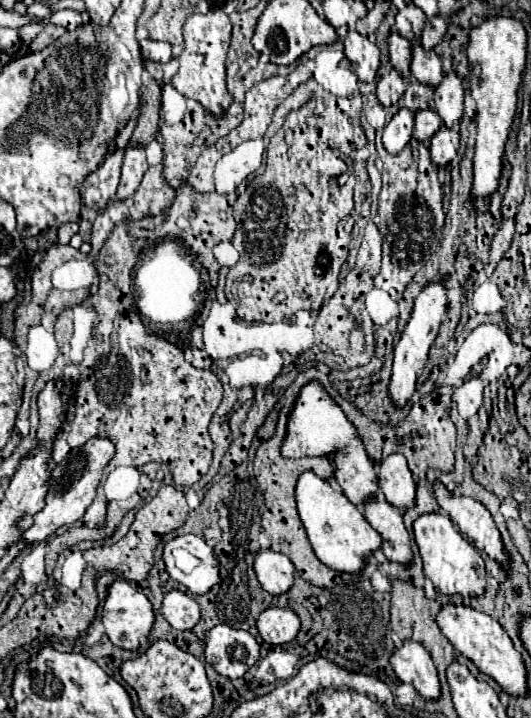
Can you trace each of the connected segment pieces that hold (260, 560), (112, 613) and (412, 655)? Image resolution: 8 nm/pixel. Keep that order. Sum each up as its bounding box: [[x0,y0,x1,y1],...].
[[255,551,295,595],[103,579,155,651],[391,641,441,701]]

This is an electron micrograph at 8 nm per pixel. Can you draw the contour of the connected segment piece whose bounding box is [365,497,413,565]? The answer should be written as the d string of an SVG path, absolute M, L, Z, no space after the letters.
M375 497L365 505L365 517L369 525L381 535L383 539L383 553L389 561L411 565L413 551L411 539L403 525L403 515L399 509L389 505L383 497Z

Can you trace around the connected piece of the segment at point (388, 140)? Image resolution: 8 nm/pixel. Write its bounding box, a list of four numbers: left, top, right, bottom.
[381,109,413,155]

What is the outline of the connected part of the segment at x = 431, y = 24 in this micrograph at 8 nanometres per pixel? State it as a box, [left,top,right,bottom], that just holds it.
[421,17,447,49]

